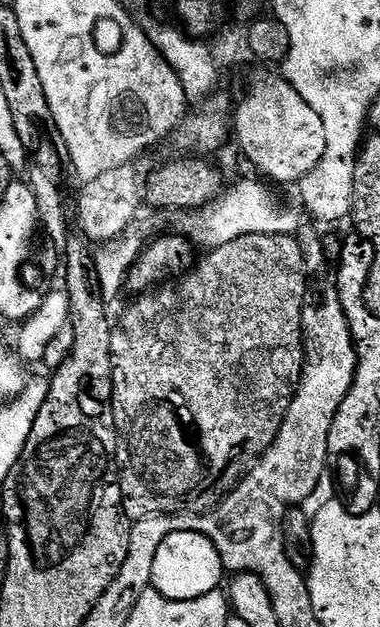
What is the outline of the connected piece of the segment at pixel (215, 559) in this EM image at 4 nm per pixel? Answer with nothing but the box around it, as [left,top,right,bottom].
[152,531,226,601]

